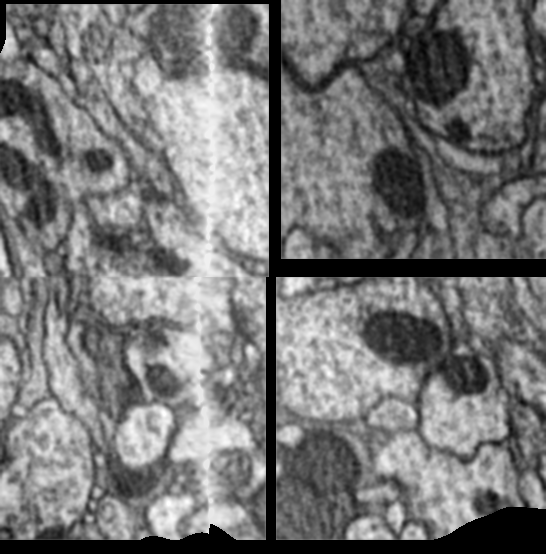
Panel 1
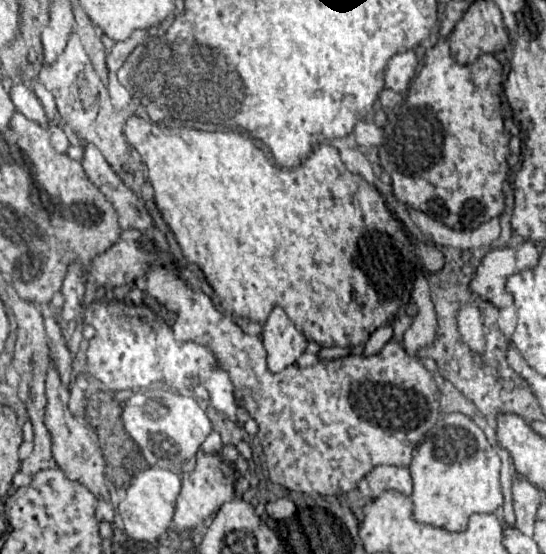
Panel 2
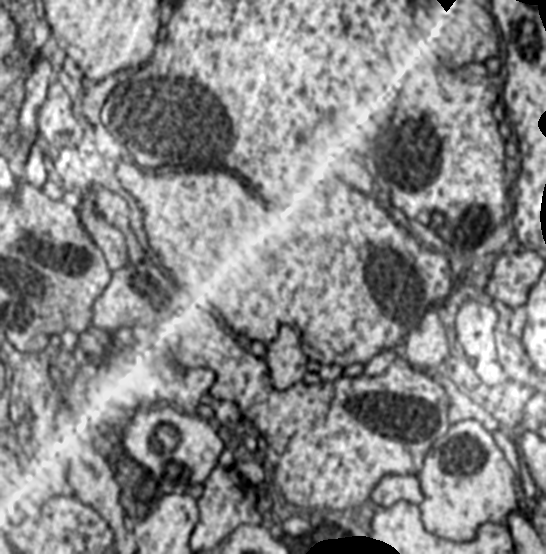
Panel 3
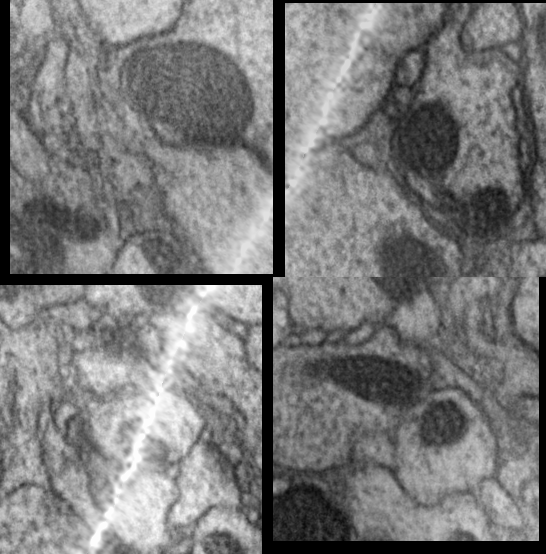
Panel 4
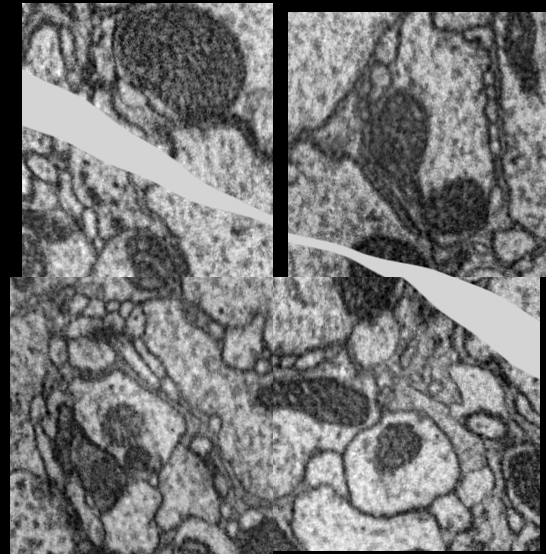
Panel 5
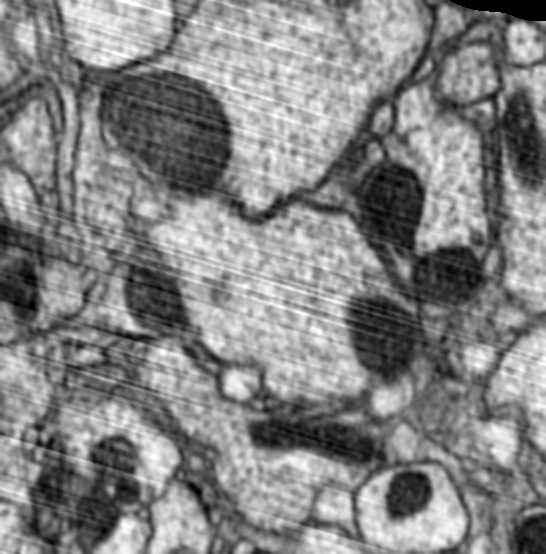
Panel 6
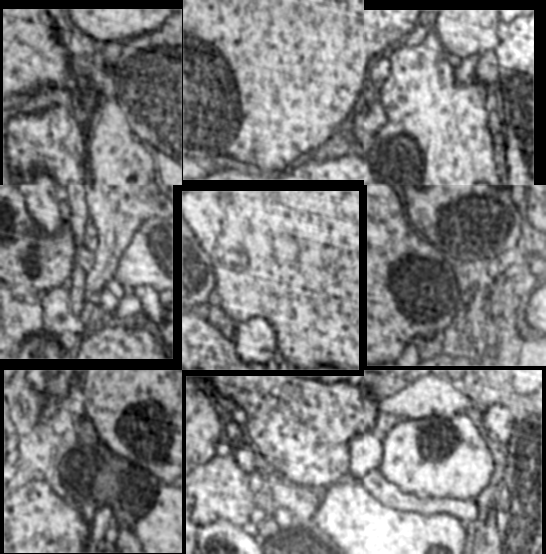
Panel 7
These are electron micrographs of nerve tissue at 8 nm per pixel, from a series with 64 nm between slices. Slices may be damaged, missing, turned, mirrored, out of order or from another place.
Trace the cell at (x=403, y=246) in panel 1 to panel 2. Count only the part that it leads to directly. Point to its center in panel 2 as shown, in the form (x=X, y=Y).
(x=383, y=336)

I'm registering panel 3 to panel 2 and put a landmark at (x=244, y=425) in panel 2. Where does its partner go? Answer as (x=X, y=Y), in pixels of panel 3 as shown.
(x=256, y=445)

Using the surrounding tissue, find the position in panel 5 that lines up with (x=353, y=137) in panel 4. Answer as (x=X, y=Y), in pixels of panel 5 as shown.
(x=327, y=127)

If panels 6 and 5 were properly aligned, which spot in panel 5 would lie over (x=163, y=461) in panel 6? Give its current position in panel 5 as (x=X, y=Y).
(x=169, y=429)

